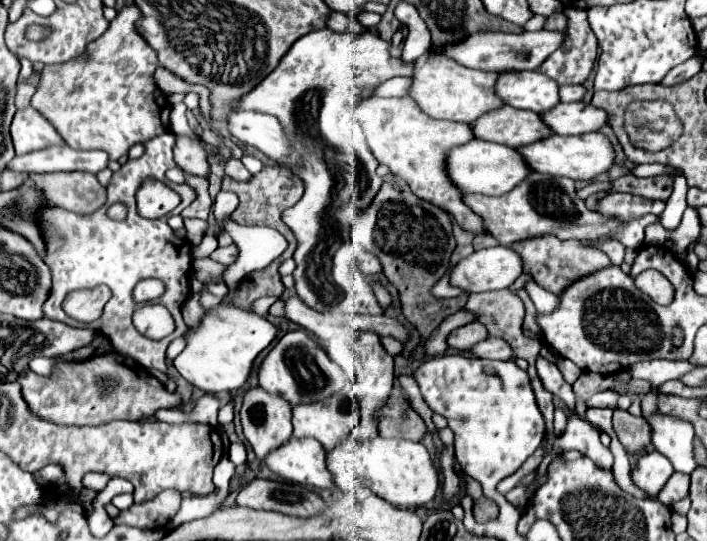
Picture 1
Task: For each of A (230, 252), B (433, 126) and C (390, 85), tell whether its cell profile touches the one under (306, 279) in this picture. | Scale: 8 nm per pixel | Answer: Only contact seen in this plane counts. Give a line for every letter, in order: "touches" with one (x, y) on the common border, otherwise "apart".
A: apart
B: touches (370, 150)
C: touches (390, 78)

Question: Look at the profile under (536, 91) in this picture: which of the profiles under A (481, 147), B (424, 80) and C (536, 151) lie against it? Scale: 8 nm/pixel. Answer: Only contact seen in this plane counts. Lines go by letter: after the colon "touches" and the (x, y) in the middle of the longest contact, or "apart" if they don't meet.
A: apart
B: touches (498, 93)
C: apart

